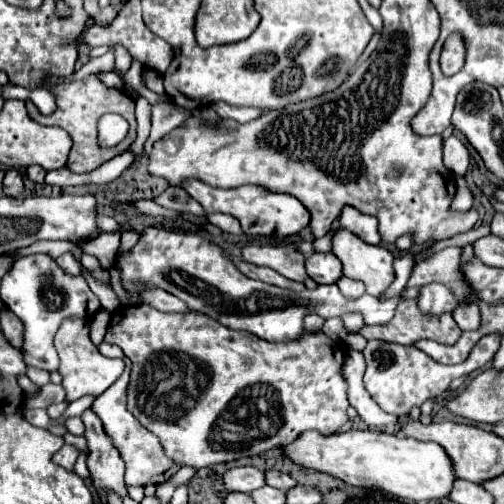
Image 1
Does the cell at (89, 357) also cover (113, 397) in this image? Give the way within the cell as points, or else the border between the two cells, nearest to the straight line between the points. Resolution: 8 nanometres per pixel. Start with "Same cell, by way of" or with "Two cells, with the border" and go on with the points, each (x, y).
Two cells, with the border (97, 396), (107, 391), (123, 374), (126, 365), (123, 359)

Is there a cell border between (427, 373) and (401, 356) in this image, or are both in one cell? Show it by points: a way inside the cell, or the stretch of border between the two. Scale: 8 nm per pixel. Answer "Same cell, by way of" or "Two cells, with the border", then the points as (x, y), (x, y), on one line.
Same cell, by way of (410, 371)

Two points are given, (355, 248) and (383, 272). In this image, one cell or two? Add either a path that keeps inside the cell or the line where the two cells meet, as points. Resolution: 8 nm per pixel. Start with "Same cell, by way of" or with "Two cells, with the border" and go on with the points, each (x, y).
Same cell, by way of (368, 257)

